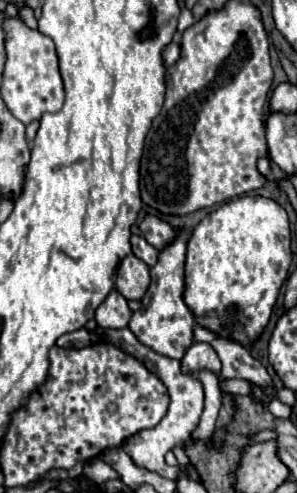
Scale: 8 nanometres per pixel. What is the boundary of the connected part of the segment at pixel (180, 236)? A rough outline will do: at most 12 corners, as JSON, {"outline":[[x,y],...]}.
{"outline":[[188,234],[150,268],[150,288],[128,328],[180,360],[194,316],[182,302]]}

